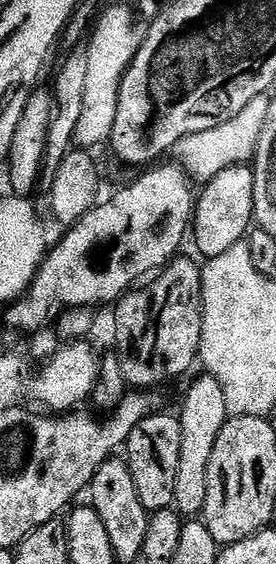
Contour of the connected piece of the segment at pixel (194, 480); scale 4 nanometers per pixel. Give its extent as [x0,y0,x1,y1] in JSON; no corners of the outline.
[174,373,229,517]

